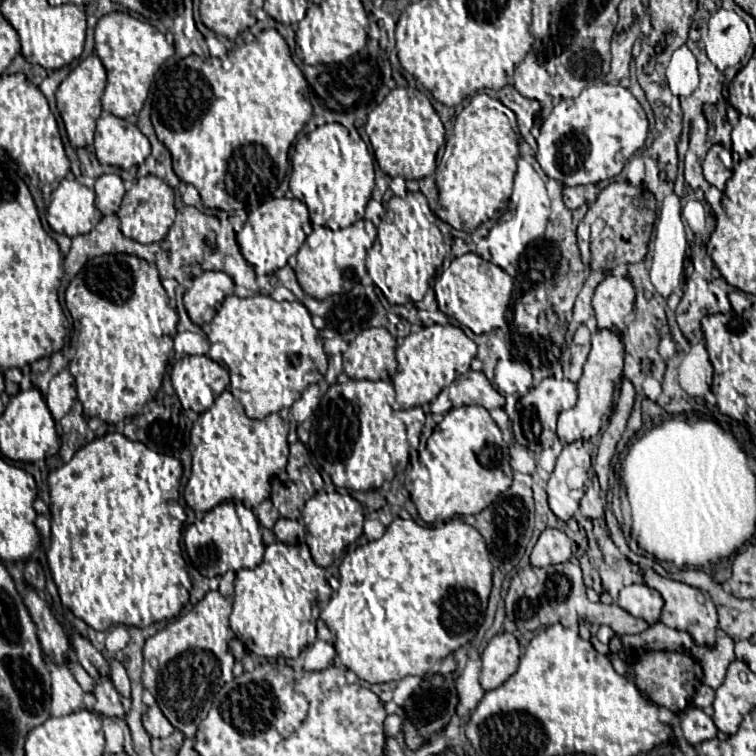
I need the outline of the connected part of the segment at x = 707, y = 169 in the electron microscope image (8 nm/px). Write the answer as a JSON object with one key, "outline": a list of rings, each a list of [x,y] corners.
{"outline":[[[720,144],[712,146],[702,162],[702,168],[704,168],[704,178],[716,186],[718,190],[724,190],[726,182],[730,180],[730,176],[733,173],[733,158],[732,151],[726,148],[722,148]]]}

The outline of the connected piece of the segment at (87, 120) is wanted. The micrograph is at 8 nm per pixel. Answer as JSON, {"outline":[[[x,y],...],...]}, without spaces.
{"outline":[[[88,56],[86,60],[82,60],[58,86],[56,90],[56,102],[58,102],[58,110],[60,116],[64,120],[66,126],[66,134],[68,140],[74,148],[84,146],[90,148],[92,140],[94,140],[94,128],[96,128],[96,120],[102,112],[100,106],[100,98],[104,94],[104,86],[106,86],[106,68],[102,66],[98,56]]]}

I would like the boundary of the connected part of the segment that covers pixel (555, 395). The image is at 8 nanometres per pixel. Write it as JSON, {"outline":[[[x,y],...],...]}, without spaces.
{"outline":[[[554,376],[544,378],[536,388],[524,394],[516,404],[516,418],[514,418],[514,438],[532,452],[540,452],[542,448],[552,446],[556,440],[556,418],[562,410],[570,410],[576,404],[578,392],[576,384],[570,380],[556,380]]]}

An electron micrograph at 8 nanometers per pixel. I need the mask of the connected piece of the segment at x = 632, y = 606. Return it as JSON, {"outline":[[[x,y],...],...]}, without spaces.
{"outline":[[[632,584],[620,590],[616,604],[632,616],[644,618],[646,622],[656,624],[660,618],[662,596],[656,590],[648,588],[646,584]]]}

